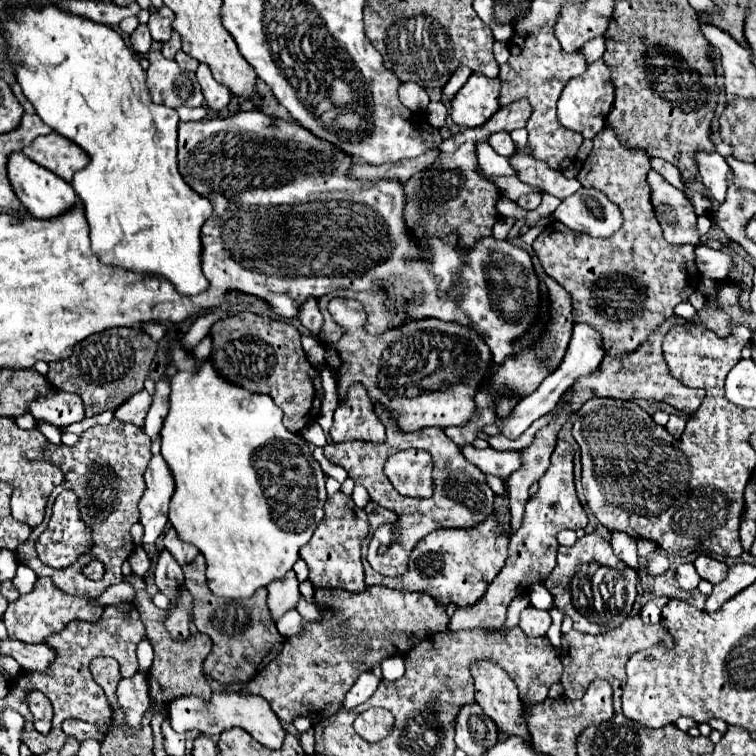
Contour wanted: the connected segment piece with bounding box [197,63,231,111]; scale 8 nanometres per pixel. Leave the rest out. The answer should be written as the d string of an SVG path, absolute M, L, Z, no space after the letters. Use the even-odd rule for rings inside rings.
M201 63L199 69L197 69L197 81L203 89L203 95L205 95L205 105L211 109L211 111L223 111L231 99L231 91L217 83L211 75L211 69L207 63Z

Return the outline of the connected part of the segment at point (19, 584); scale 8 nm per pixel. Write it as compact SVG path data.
M19 565L17 575L13 577L13 585L17 587L17 591L19 591L21 595L31 593L31 589L33 589L35 581L37 581L37 577L35 577L33 569L31 569L31 567L27 567L27 565Z

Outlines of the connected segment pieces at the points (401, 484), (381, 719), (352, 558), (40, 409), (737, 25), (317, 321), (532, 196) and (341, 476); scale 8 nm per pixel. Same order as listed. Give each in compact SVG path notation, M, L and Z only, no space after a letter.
M407 449L395 453L385 463L385 475L401 495L431 495L433 493L433 459L427 451Z
M367 709L355 719L355 731L367 741L381 741L393 729L393 715L385 709Z
M341 491L331 495L323 509L325 517L317 525L311 541L299 551L299 557L309 567L308 578L315 588L343 588L353 593L363 591L365 575L361 565L361 541L367 535L367 515Z
M51 387L45 395L35 397L29 403L29 413L35 419L45 419L57 427L67 427L85 417L81 397L75 397L75 393L57 391L55 387Z
M727 7L719 13L711 15L711 23L715 23L715 27L727 31L731 37L735 37L735 41L739 41L739 45L747 47L747 43L743 41L743 17L747 15L747 11L743 7Z
M309 299L309 301L303 305L303 309L301 309L301 313L299 313L299 321L301 321L301 325L312 334L319 335L323 325L323 315L321 311L319 311L315 299Z
M533 191L533 193L529 193L529 195L519 197L515 203L517 203L521 209L531 211L531 209L537 209L537 207L541 205L541 195L539 195L539 191Z
M321 461L321 469L323 469L323 473L325 473L327 477L333 477L333 479L337 479L339 483L343 483L343 481L347 479L347 473L345 473L341 467L337 467L337 465L331 465L331 461Z

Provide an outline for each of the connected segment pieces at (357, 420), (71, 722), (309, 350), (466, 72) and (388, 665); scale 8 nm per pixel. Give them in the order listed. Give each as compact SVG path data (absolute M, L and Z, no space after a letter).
M353 385L349 389L347 401L339 403L329 437L335 443L345 443L353 439L371 443L385 441L385 427L375 415L367 391L363 391L361 385Z
M113 713L113 717L111 717L107 729L97 727L97 725L91 725L91 723L85 723L85 721L81 721L81 719L67 719L67 721L63 723L63 731L65 731L65 735L77 739L79 743L85 741L85 739L103 741L105 737L111 735L111 725L115 725L115 713Z
M305 335L305 337L301 339L301 343L303 343L303 349L305 349L305 355L307 355L309 363L311 363L315 369L321 369L321 367L325 365L325 361L323 361L323 345L321 345L321 341L319 341L319 339L315 341L313 337Z
M459 67L459 69L451 75L451 79L447 81L447 85L443 87L443 93L447 95L447 99L453 99L453 95L465 85L465 81L469 79L471 73L473 73L473 71L471 71L469 67Z
M387 657L383 663L381 663L381 669L383 669L383 679L387 681L397 681L403 677L405 673L405 667L403 667L403 657Z

